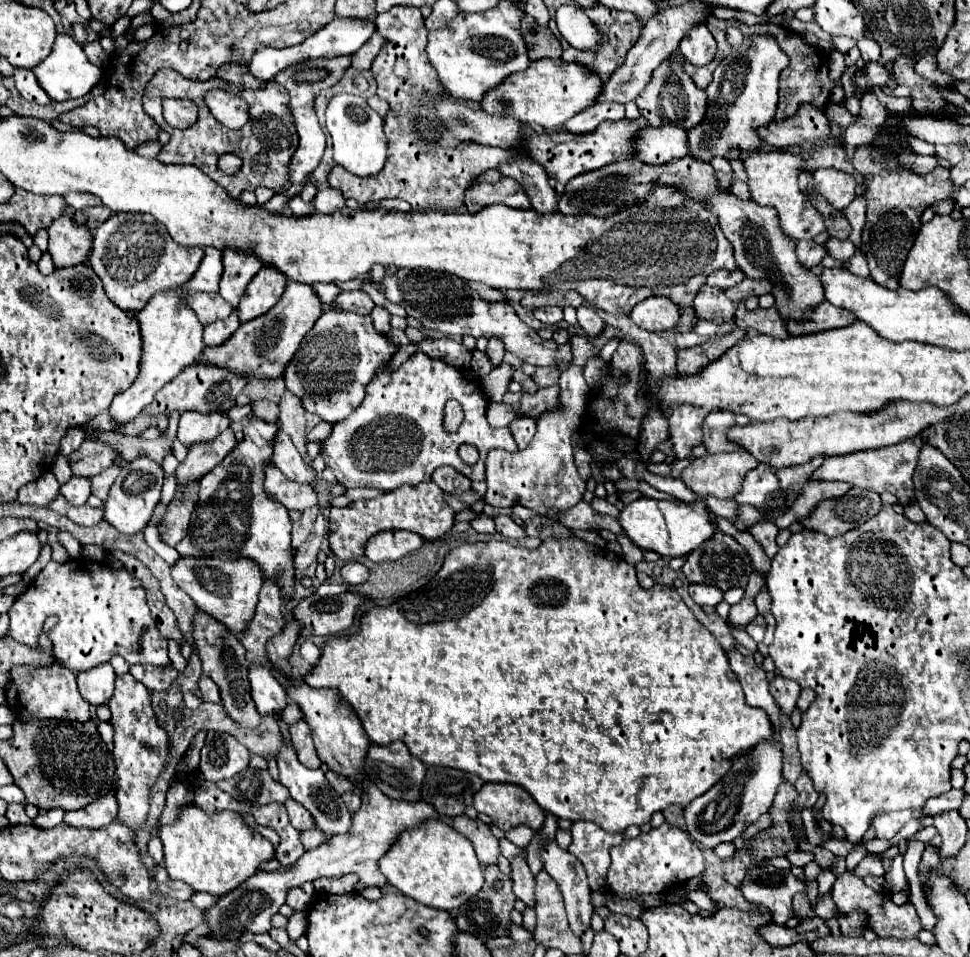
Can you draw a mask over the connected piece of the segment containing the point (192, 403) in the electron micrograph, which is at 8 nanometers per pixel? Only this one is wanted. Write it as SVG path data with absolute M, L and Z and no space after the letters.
M192 364L178 378L170 380L154 398L150 406L146 406L146 414L150 416L172 416L172 412L184 414L186 410L198 410L200 414L210 414L210 412L228 412L236 404L236 396L242 392L246 386L246 378L240 374L232 374L228 370L216 368L216 366L202 366L202 364Z

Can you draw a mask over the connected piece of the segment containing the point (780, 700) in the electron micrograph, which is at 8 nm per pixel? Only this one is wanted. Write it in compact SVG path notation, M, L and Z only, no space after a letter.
M776 676L772 682L770 682L770 692L776 700L776 704L782 708L782 712L790 718L794 708L796 708L796 700L798 700L798 694L800 694L800 686L790 680L790 678L784 678L784 676Z

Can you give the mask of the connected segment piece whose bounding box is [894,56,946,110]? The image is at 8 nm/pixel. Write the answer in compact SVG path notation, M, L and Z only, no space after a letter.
M900 56L894 60L894 74L898 80L896 96L910 96L914 110L940 110L946 100L936 92L936 84L914 72L914 60Z

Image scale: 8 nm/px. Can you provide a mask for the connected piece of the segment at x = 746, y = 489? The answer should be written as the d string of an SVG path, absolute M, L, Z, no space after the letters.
M760 462L754 470L750 470L750 474L746 474L746 482L734 500L738 504L758 506L760 510L770 500L770 494L778 494L778 490L780 480L776 476L776 470L770 470L770 466Z

